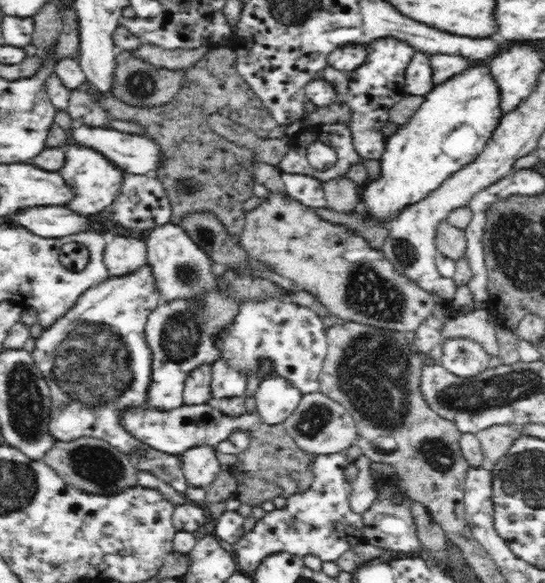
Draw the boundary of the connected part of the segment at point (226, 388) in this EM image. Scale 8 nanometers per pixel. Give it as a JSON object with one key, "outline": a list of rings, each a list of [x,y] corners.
{"outline":[[[219,358],[211,364],[211,398],[230,399],[245,397],[248,380],[242,371],[235,370],[226,360]]]}

